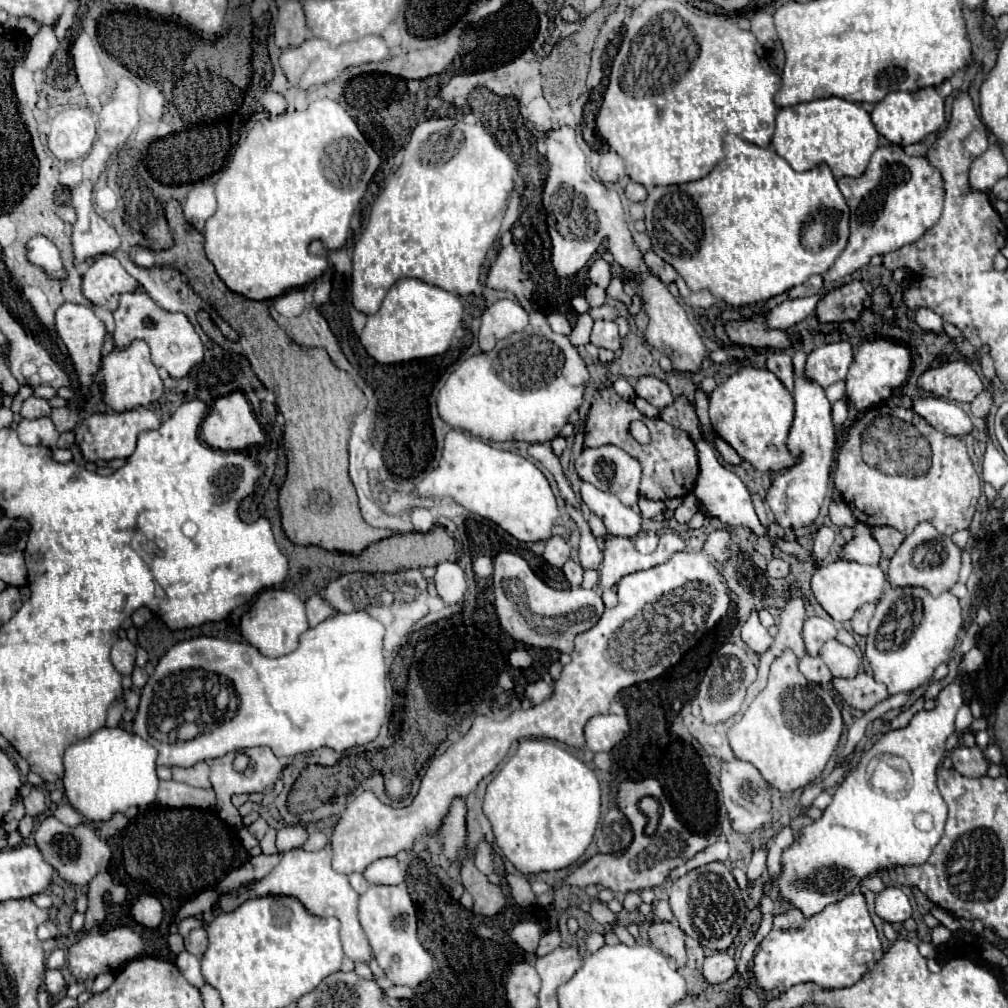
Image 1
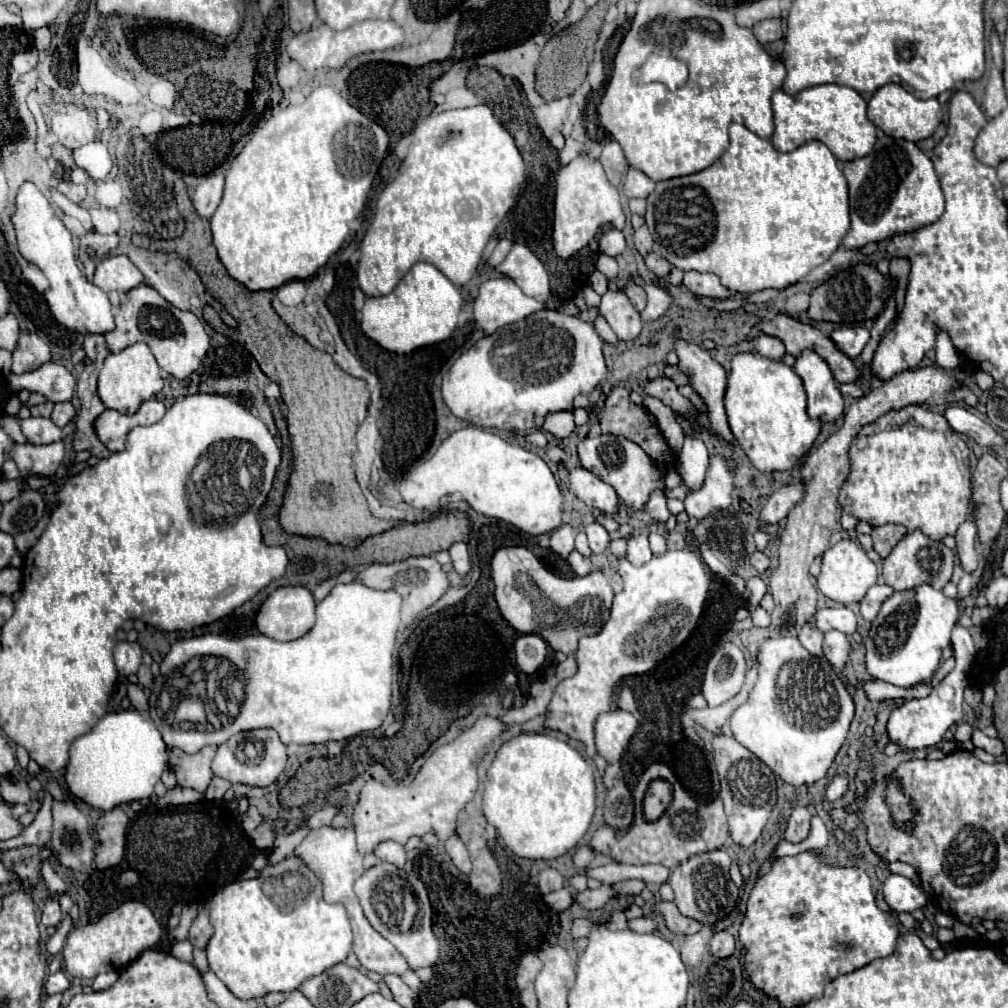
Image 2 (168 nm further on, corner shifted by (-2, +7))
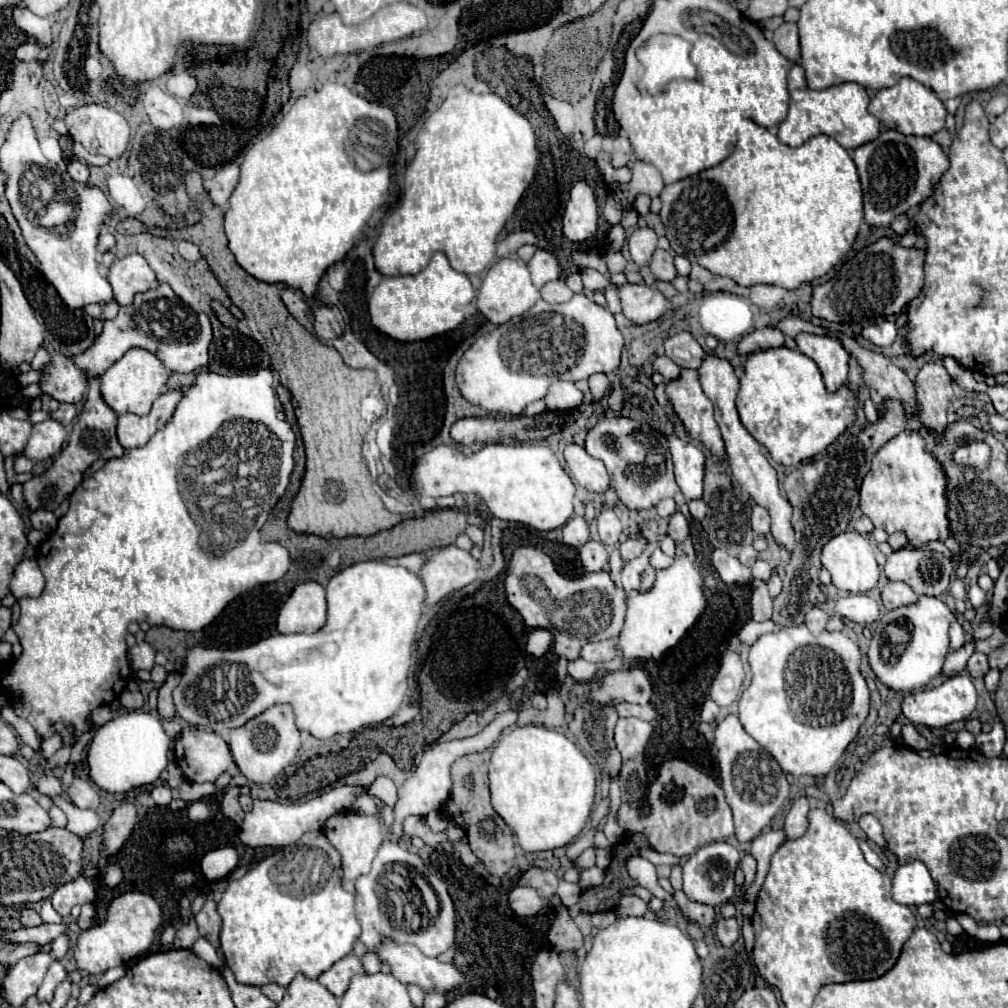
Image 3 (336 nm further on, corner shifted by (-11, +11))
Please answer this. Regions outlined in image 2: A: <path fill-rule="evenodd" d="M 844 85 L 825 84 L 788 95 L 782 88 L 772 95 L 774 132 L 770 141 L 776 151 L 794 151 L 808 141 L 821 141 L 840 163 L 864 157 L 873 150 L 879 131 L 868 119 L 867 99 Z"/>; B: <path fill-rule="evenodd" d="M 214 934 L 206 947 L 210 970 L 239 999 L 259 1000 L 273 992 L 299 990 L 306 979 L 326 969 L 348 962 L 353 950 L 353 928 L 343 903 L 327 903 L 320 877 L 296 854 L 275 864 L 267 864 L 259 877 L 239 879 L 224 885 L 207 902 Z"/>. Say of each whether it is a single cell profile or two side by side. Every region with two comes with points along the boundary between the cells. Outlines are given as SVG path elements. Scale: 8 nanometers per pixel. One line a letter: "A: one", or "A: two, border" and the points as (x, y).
A: one
B: one

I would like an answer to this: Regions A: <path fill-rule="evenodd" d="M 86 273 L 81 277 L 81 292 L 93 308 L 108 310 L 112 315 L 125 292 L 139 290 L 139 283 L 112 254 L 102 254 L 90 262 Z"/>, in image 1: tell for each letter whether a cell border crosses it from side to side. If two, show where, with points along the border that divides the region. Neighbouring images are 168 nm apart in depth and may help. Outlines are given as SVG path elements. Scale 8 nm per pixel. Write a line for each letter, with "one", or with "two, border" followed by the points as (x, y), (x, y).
A: one

